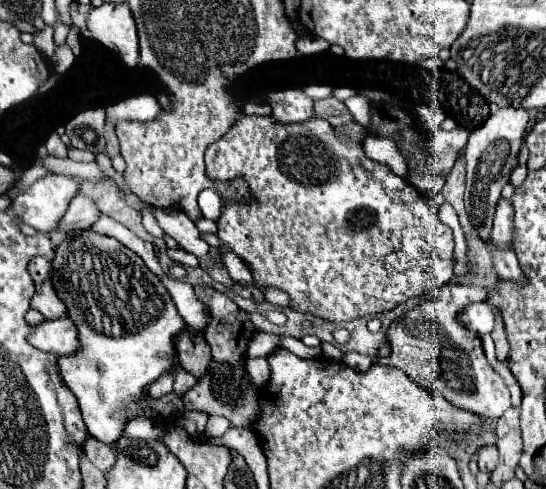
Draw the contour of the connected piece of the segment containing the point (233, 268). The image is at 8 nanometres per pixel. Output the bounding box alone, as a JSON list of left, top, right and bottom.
[226,253,252,285]

